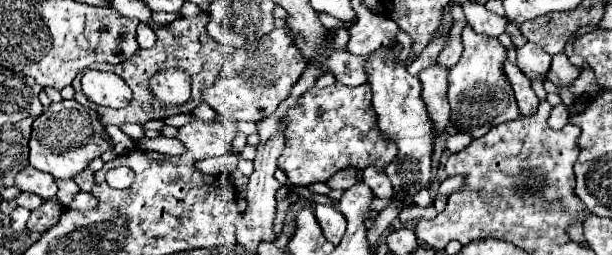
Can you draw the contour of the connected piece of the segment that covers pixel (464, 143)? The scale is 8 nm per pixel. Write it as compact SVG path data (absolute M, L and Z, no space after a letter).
M456 133L456 135L452 135L452 137L446 141L446 149L448 149L450 153L458 153L458 151L466 149L466 147L470 145L470 141L472 141L472 137L470 137L468 133Z

